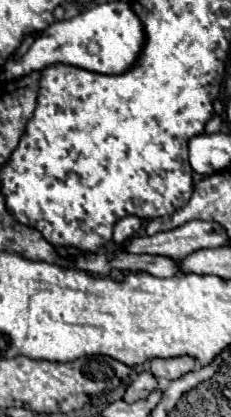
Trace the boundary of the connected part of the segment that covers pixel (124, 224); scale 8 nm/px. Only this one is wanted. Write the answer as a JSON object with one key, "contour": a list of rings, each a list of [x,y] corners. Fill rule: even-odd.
{"contour":[[[126,216],[126,218],[122,218],[120,222],[116,222],[112,242],[114,242],[116,246],[122,246],[122,244],[126,244],[128,240],[132,240],[132,238],[140,232],[140,228],[142,228],[142,220],[140,220],[140,218],[136,218],[136,216]]]}

